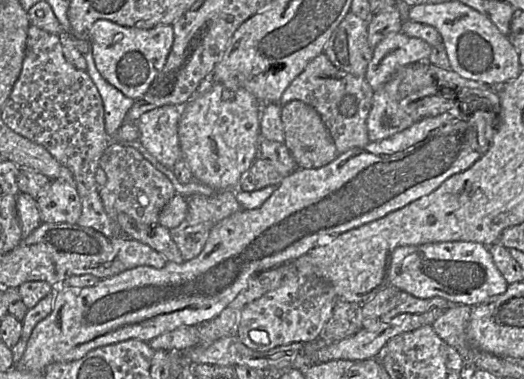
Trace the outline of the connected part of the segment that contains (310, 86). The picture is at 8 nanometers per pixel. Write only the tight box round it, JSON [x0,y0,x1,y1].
[279,54,374,153]

